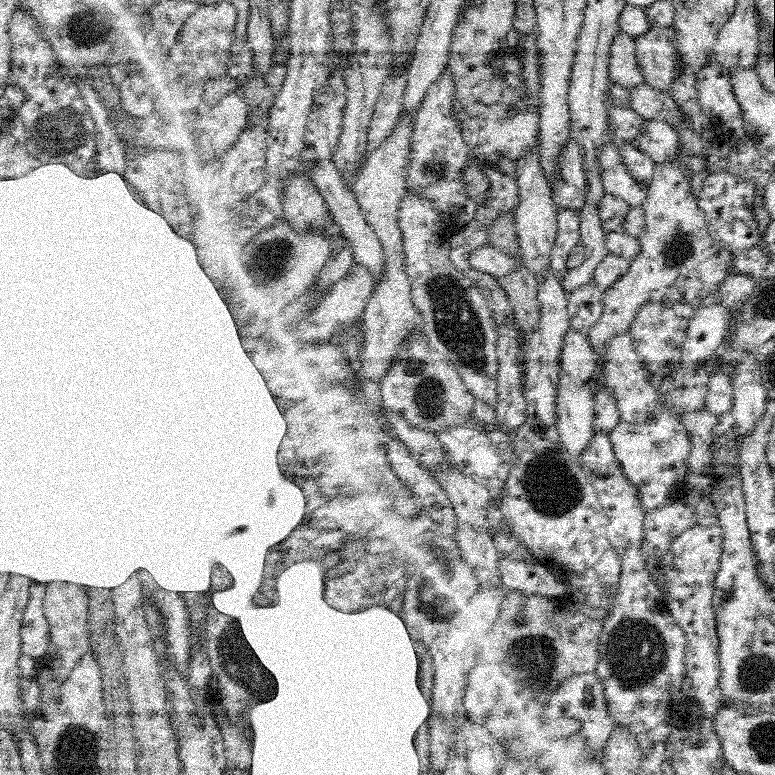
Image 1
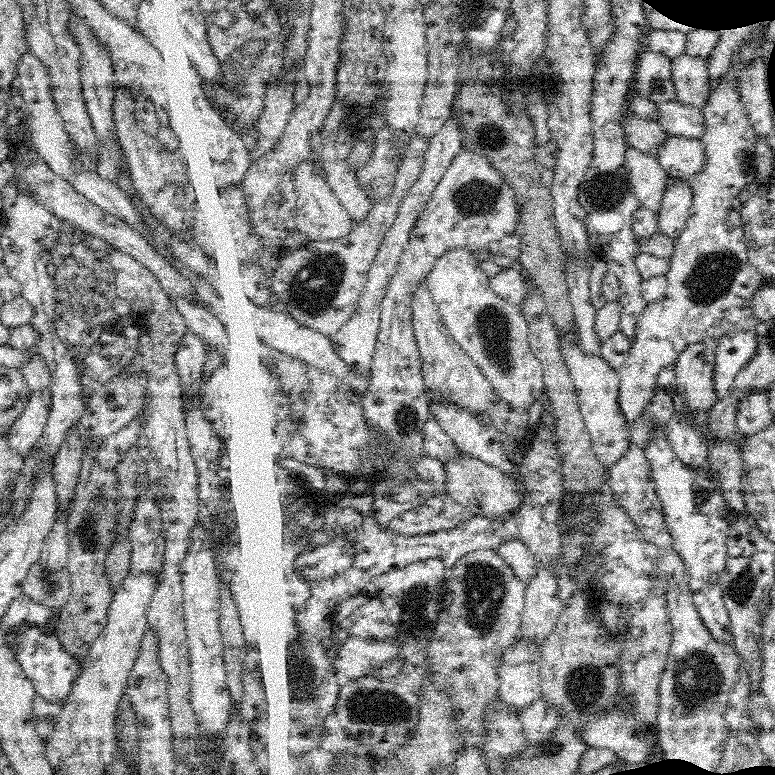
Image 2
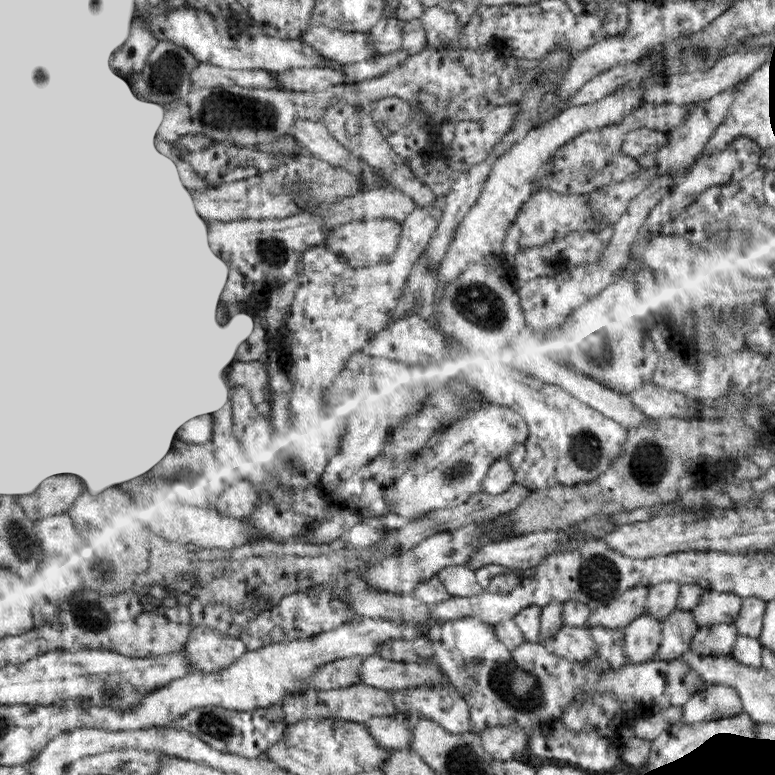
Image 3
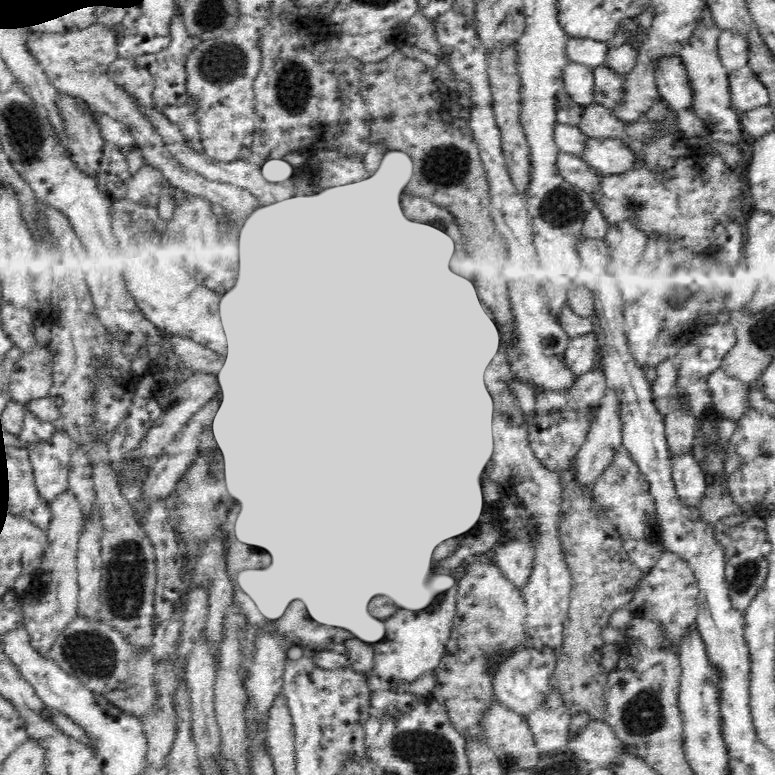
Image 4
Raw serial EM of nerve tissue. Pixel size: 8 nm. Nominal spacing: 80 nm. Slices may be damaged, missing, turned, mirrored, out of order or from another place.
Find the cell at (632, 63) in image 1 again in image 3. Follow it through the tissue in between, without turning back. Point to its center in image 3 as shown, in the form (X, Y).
(717, 609)

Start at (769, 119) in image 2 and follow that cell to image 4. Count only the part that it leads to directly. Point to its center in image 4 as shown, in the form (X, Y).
(674, 82)

